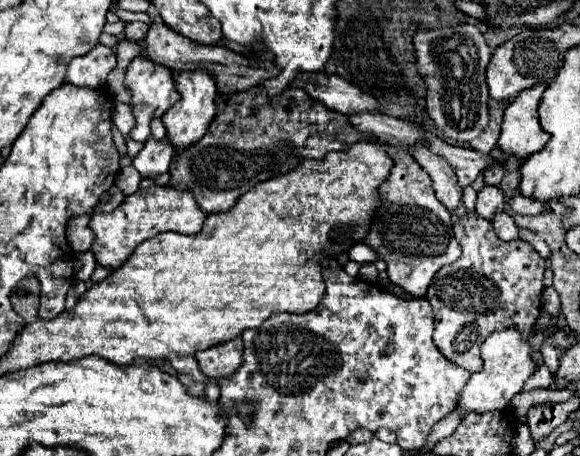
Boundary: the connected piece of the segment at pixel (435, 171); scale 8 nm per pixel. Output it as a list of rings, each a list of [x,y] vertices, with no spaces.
[[[418,143],[414,149],[410,149],[410,155],[424,167],[424,171],[432,177],[434,181],[434,191],[438,201],[454,213],[462,201],[462,189],[458,185],[458,179],[452,171],[452,167],[438,155],[426,151],[422,143]]]

